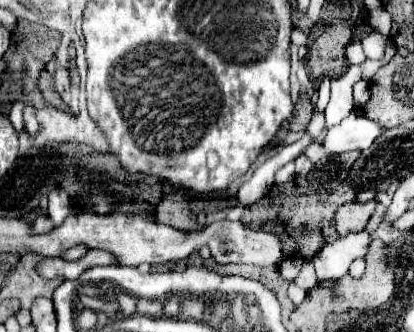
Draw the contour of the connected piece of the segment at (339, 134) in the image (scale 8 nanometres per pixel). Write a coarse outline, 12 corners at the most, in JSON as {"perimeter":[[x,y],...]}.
{"perimeter":[[352,111],[324,139],[330,153],[368,149],[384,127]]}

